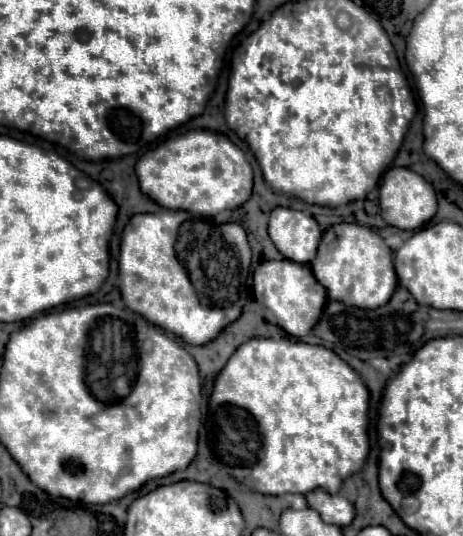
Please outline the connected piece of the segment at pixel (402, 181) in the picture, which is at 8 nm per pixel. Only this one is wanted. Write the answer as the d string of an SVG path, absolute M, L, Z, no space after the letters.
M391 167L383 175L383 183L379 189L379 205L381 205L381 217L385 223L399 227L399 229L419 229L437 211L437 197L433 187L415 171L405 169L405 167Z

